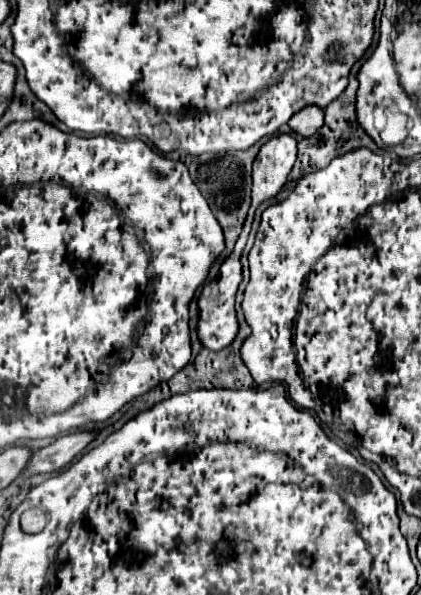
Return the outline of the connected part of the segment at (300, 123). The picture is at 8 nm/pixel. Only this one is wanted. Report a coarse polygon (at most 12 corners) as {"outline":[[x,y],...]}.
{"outline":[[305,106],[287,122],[299,136],[313,136],[325,112]]}

